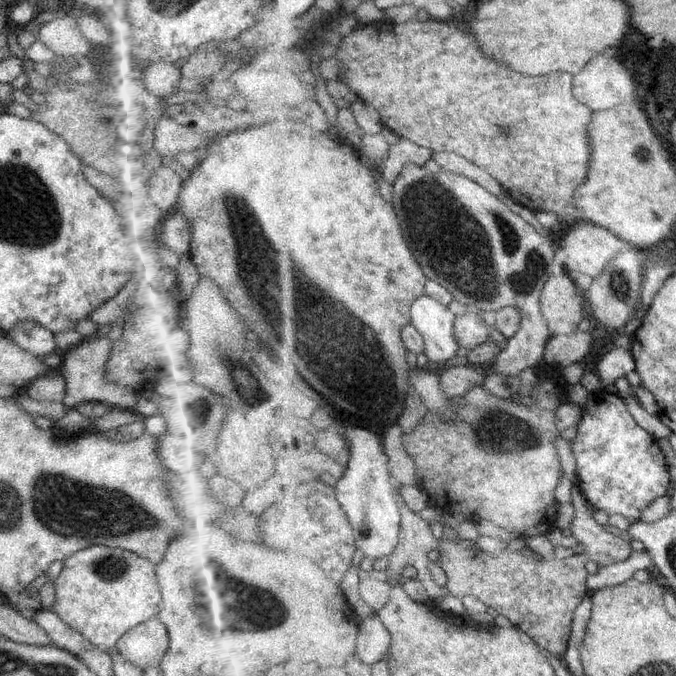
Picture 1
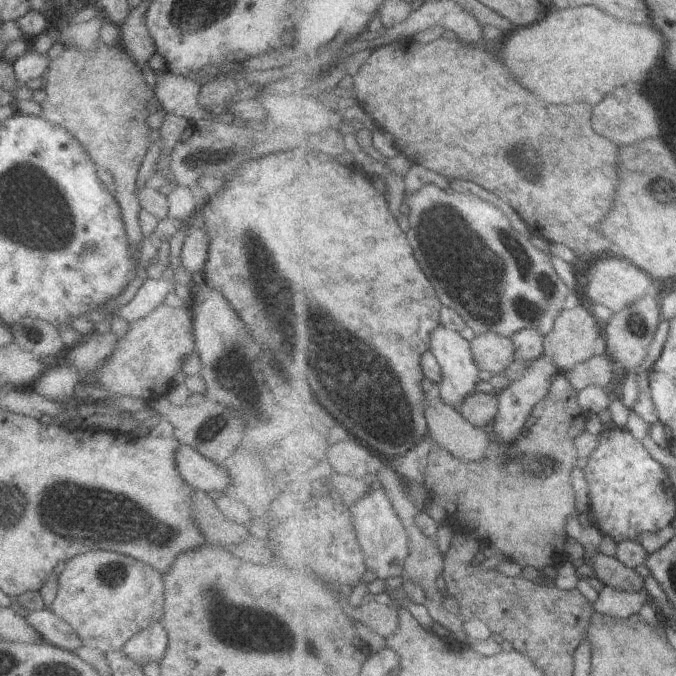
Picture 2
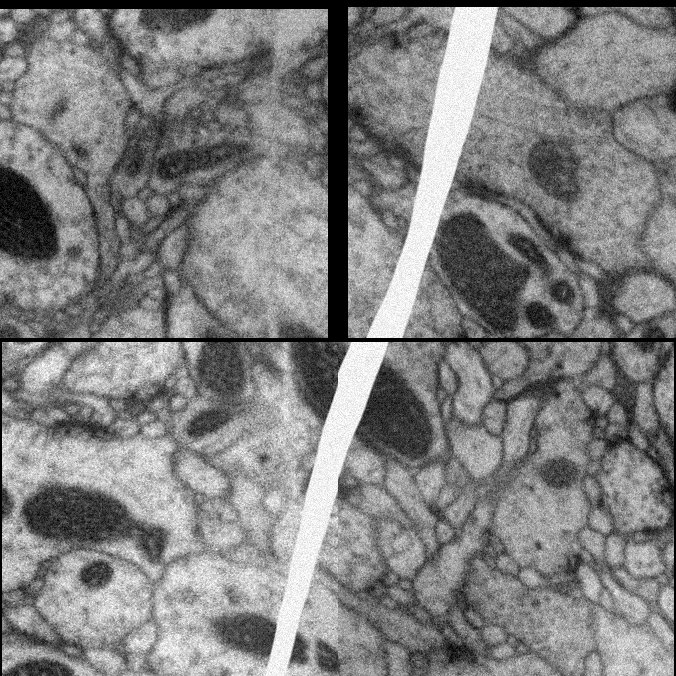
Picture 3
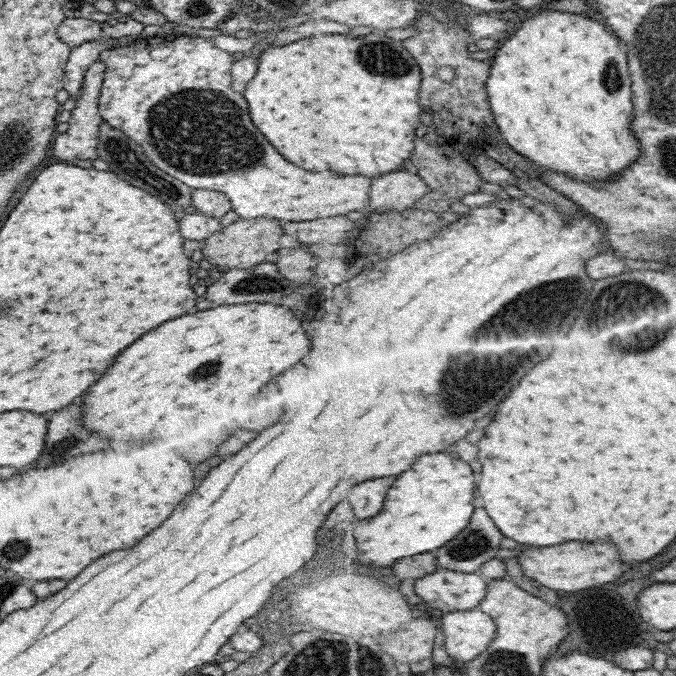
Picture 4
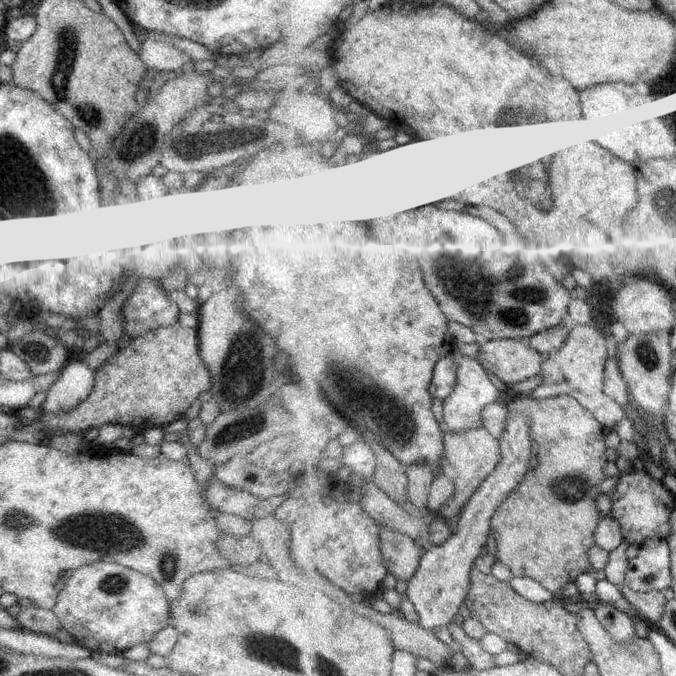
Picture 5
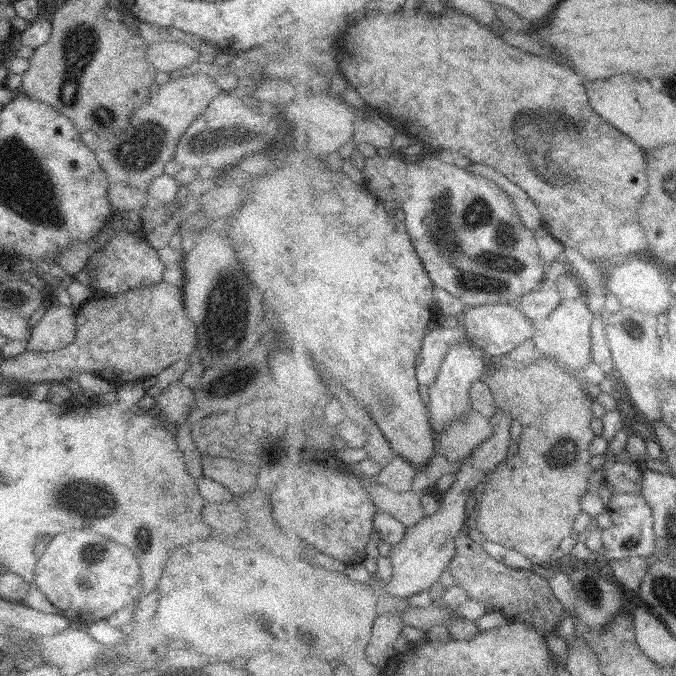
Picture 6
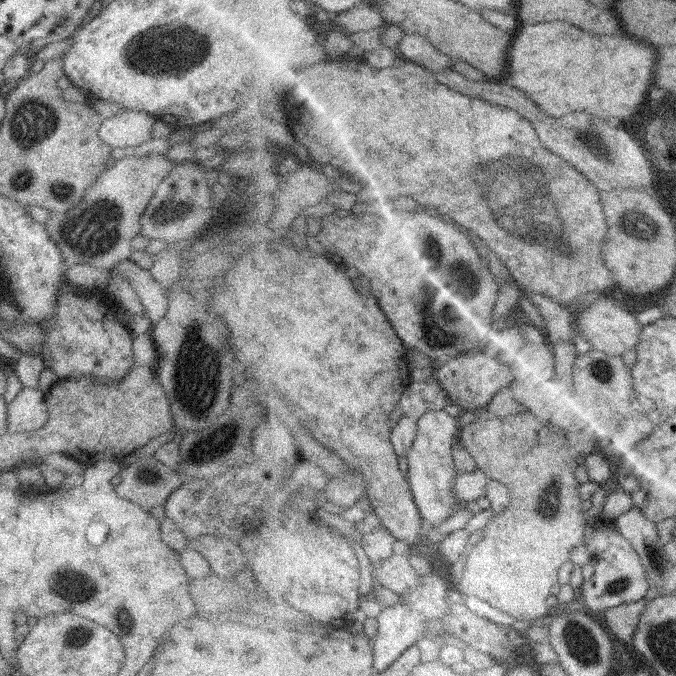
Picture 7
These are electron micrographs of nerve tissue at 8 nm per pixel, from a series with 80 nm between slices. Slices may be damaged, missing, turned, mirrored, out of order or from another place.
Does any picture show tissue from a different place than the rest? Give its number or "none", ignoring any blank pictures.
4

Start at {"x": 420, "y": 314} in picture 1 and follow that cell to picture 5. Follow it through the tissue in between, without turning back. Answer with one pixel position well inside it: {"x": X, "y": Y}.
{"x": 462, "y": 411}

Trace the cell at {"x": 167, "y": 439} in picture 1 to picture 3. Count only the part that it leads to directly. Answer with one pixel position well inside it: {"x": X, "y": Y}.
{"x": 201, "y": 478}

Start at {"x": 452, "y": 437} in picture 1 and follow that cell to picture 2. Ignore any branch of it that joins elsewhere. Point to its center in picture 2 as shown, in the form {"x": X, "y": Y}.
{"x": 519, "y": 498}

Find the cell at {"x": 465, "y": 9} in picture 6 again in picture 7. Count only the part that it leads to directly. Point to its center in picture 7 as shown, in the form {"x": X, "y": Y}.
{"x": 415, "y": 48}

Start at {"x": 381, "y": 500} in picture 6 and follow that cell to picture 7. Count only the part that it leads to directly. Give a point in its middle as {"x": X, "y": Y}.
{"x": 396, "y": 573}

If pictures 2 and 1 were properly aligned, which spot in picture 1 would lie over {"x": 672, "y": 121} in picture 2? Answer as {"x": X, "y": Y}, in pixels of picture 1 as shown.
{"x": 652, "y": 88}

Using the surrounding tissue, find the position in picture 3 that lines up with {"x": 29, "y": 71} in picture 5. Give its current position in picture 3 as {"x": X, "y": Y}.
{"x": 20, "y": 108}

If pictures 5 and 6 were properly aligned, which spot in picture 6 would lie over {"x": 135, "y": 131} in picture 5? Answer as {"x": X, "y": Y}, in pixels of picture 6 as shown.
{"x": 147, "y": 132}

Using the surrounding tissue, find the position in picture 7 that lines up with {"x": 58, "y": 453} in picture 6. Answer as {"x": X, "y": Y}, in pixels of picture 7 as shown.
{"x": 39, "y": 537}

